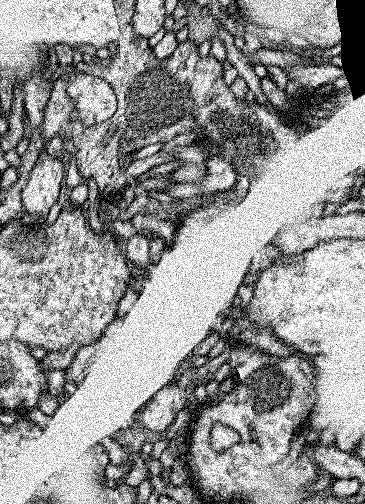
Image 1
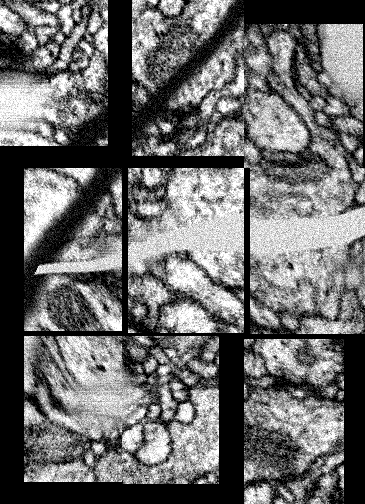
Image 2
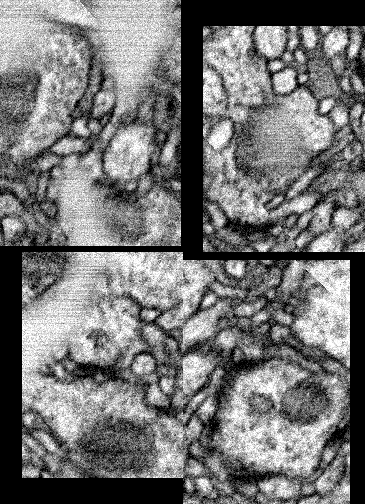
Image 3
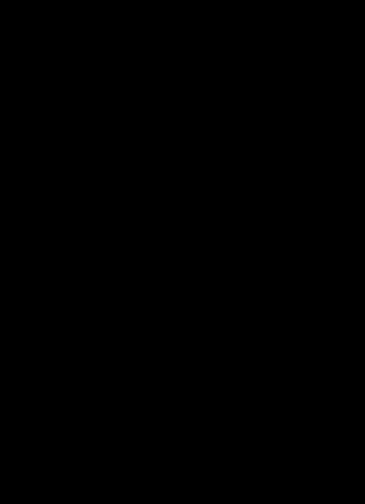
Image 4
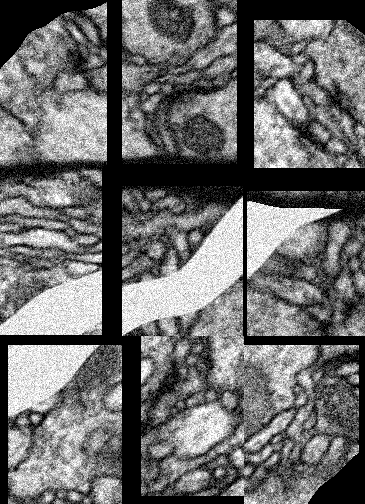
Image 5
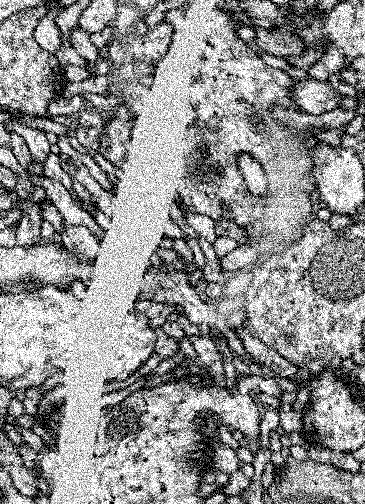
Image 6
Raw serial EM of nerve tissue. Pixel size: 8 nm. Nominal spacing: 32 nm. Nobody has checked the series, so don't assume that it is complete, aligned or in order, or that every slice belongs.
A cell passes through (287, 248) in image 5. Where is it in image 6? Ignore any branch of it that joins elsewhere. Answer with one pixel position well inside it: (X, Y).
(235, 406)

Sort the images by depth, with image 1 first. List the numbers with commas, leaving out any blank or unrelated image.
1, 2, 3, 5, 6

